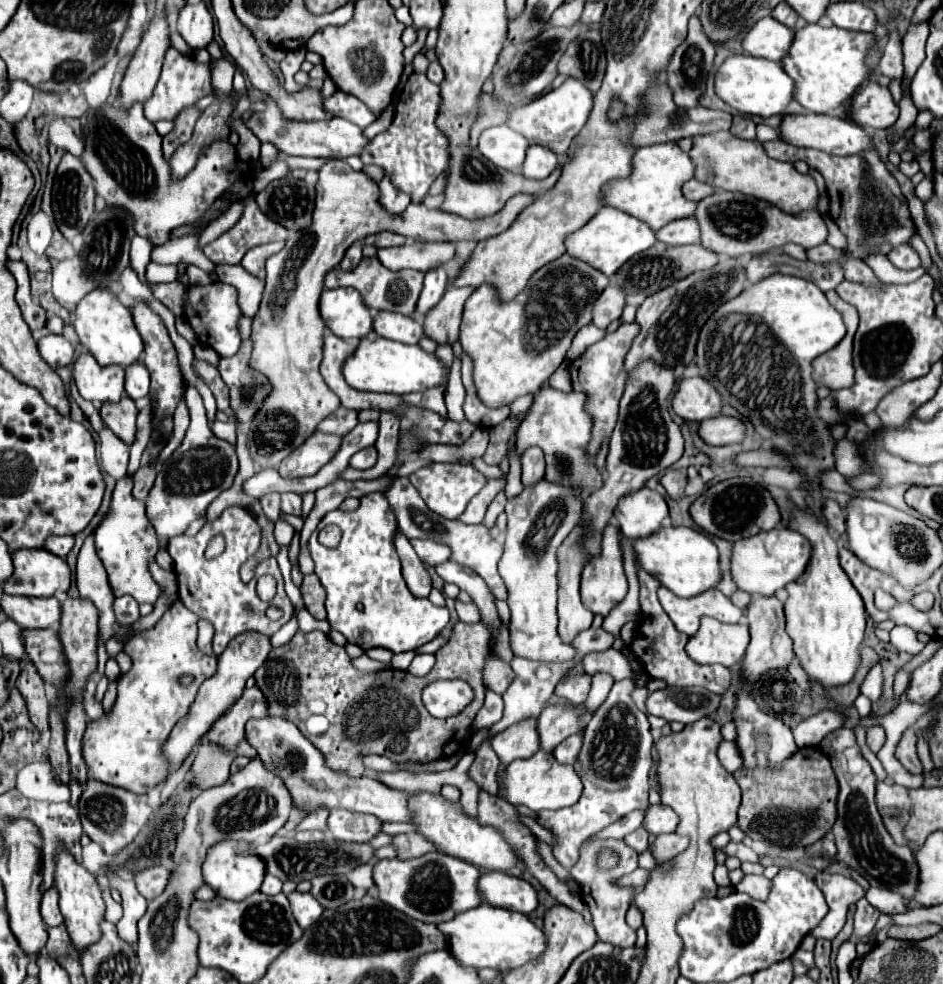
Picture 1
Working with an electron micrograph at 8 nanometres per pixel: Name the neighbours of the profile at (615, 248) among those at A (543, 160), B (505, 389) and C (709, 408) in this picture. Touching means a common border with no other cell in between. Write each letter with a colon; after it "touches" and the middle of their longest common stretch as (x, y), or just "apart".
A: apart
B: touches (588, 264)
C: apart

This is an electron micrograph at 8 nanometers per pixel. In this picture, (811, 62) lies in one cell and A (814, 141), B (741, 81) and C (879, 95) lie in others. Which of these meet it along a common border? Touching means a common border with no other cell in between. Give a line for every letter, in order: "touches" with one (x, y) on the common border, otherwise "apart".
A: touches (819, 113)
B: touches (790, 77)
C: touches (861, 86)

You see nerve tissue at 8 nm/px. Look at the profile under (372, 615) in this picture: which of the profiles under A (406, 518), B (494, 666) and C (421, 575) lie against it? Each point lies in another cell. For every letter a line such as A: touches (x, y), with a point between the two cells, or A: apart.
A: touches (391, 510)
B: apart
C: touches (401, 570)

